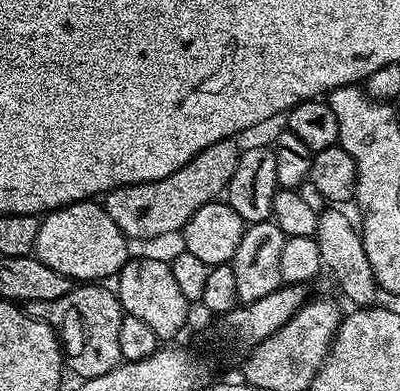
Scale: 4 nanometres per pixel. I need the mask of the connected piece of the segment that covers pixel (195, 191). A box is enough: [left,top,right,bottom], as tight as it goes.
[103,139,242,239]

